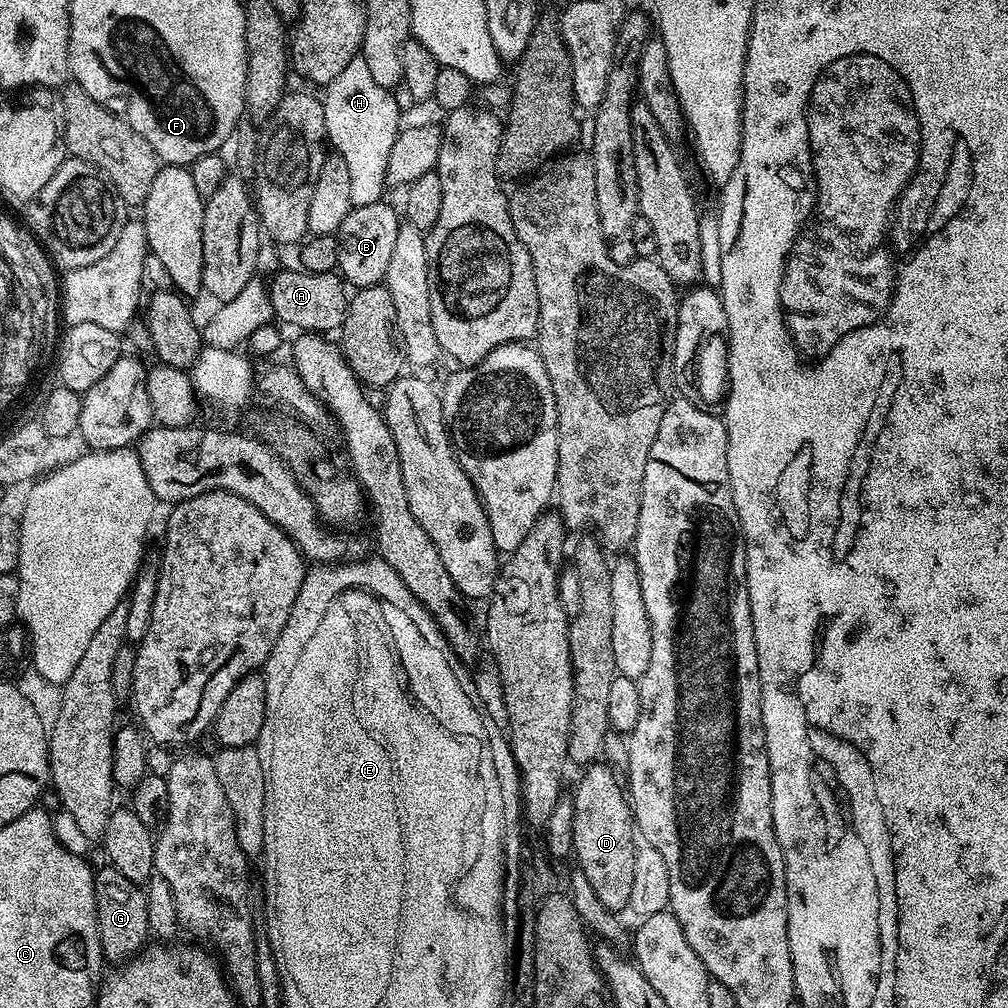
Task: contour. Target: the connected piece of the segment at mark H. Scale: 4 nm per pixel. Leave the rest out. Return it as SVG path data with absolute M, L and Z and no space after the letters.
M363 55L354 57L346 65L346 70L342 70L334 82L327 84L323 92L326 140L346 162L350 172L352 207L381 203L386 193L386 162L390 162L390 150L402 130L399 102L389 89L374 82Z

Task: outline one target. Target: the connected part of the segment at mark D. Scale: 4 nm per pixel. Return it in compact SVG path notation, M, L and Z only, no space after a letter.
M604 762L587 765L583 772L576 797L570 800L574 860L577 860L578 869L586 874L599 901L612 912L620 914L628 908L630 894L634 890L638 836L634 831L632 806L621 777L619 780Z

